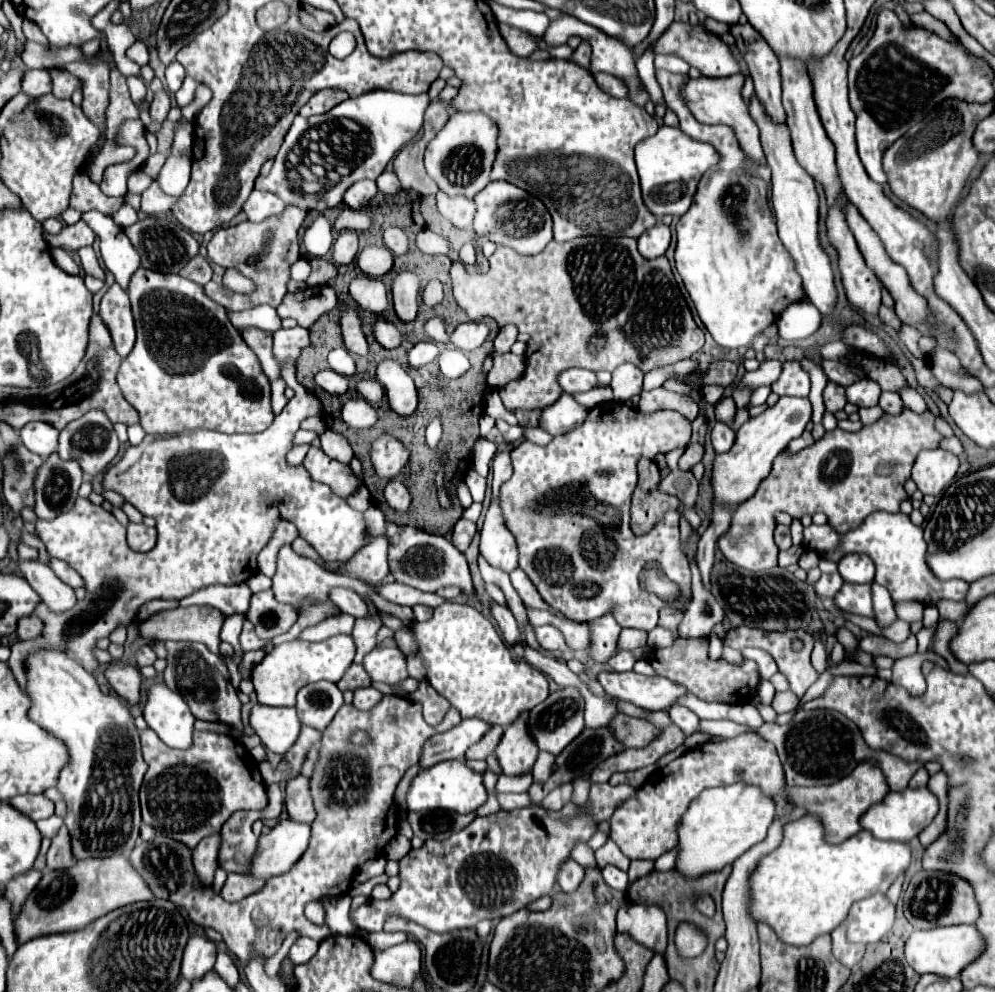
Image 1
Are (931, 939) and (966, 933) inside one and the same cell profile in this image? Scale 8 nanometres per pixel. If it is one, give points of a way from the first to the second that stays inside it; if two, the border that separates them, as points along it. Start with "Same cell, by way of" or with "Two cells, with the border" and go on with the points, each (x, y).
Same cell, by way of (953, 944)

